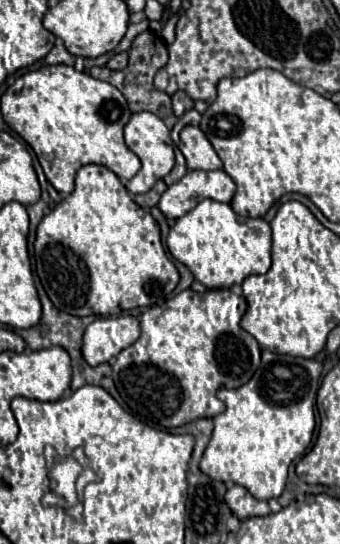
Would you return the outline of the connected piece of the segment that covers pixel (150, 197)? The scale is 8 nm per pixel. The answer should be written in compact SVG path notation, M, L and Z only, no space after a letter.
M150 190L150 192L146 192L146 194L138 194L138 196L134 196L134 200L136 200L136 204L142 206L142 208L152 208L152 206L158 204L160 194L158 194L156 190Z

